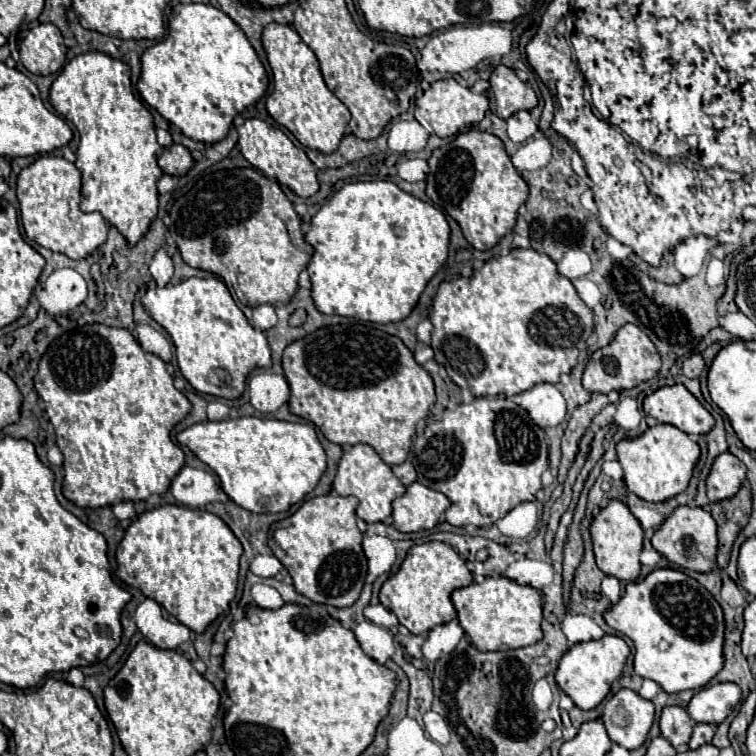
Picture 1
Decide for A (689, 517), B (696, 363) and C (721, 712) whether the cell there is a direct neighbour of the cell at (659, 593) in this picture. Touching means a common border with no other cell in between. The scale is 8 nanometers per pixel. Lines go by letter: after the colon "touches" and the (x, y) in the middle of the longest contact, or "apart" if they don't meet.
A: touches (682, 570)
B: apart
C: touches (704, 686)

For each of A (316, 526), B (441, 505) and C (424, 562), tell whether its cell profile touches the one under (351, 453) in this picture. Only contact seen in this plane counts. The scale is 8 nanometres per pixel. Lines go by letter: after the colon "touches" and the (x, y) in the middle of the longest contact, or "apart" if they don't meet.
A: touches (350, 495)
B: touches (394, 499)
C: apart

